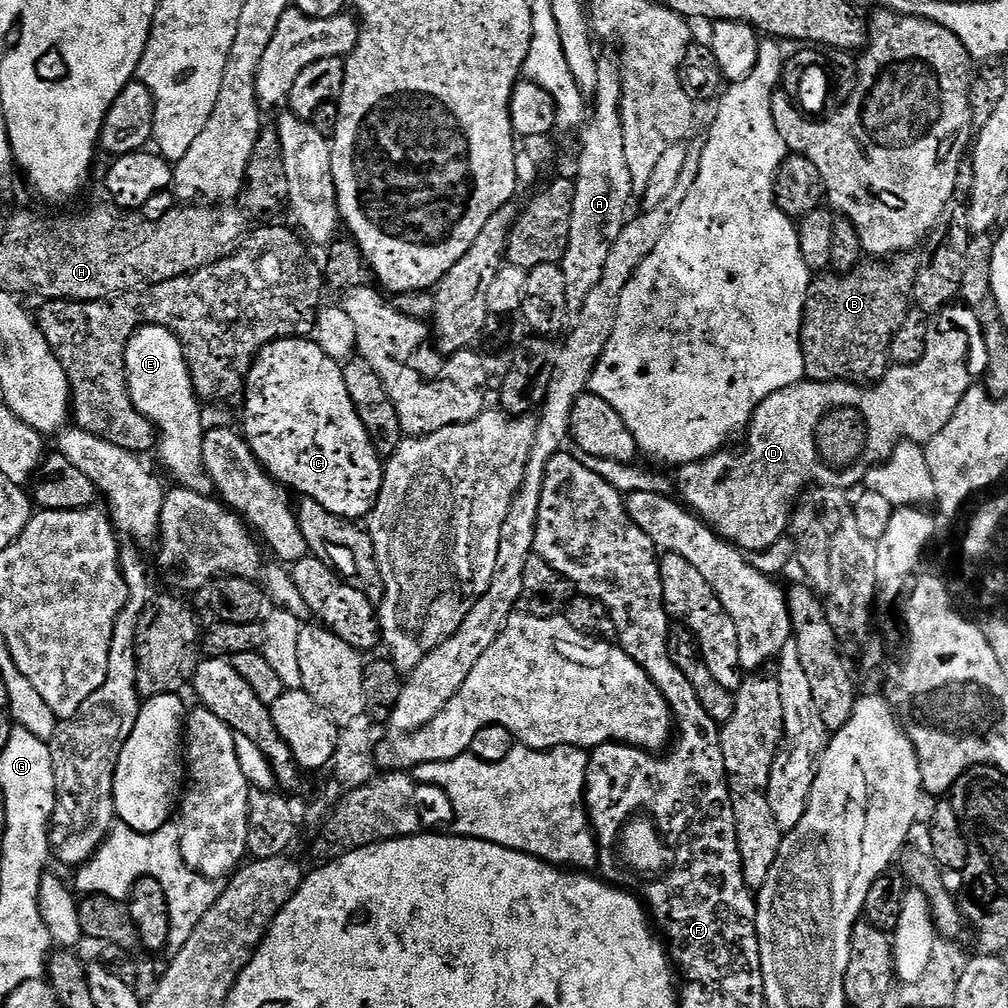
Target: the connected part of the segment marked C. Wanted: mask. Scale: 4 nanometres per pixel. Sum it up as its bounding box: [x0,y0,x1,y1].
[244,338,384,522]

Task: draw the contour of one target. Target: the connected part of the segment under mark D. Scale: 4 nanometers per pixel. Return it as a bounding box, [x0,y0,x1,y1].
[677,387,806,554]

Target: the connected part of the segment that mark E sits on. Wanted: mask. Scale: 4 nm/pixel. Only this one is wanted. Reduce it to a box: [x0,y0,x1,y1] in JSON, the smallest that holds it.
[122,327,214,497]

